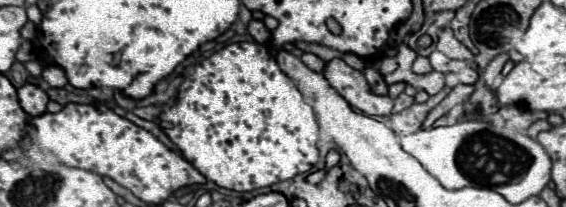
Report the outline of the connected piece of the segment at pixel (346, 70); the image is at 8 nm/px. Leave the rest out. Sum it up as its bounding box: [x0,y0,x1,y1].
[324,57,392,117]

